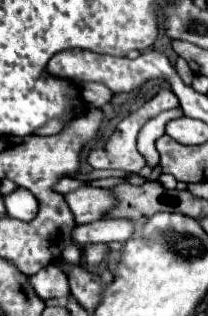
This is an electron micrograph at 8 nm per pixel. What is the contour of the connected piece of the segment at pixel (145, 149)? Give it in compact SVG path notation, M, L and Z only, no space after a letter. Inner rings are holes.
M181 107L177 109L171 109L171 111L163 111L159 113L157 117L153 117L151 121L147 121L147 125L141 129L139 133L139 139L137 139L137 145L139 145L139 151L145 155L147 159L147 165L155 167L159 163L159 153L155 149L155 141L165 133L165 125L171 121L171 119L179 119L183 117L183 111Z

